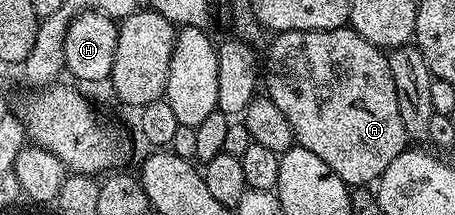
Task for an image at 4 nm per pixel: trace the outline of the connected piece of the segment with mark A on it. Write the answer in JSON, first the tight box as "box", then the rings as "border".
{"box":[266,25,410,188],"border":[[[347,25],[333,30],[282,30],[273,38],[268,46],[266,97],[290,120],[295,145],[314,152],[350,188],[375,183],[410,142],[398,112],[388,54]]]}

